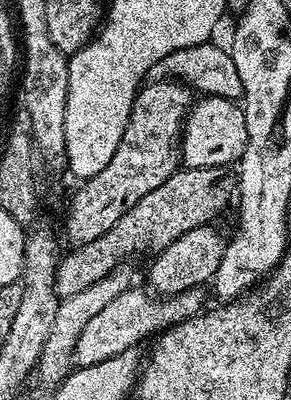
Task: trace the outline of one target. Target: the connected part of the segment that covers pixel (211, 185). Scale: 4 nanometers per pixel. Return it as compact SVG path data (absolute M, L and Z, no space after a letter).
M181 167L162 183L162 187L154 187L150 195L142 195L138 203L118 223L114 223L108 231L101 237L88 239L81 249L76 249L73 253L65 252L60 258L60 264L56 266L56 296L63 299L70 295L78 295L78 291L86 291L94 283L98 283L106 275L110 275L113 269L121 268L125 264L127 257L132 257L135 253L148 253L155 255L164 248L169 247L172 240L178 239L186 231L191 231L196 227L209 224L224 209L224 204L228 200L233 200L234 193L224 189L224 177L216 167Z

